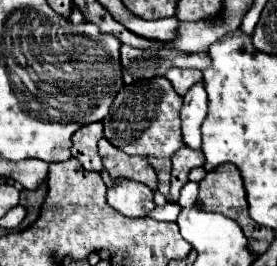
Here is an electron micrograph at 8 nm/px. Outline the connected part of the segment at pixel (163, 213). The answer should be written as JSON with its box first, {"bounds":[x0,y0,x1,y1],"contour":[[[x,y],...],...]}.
{"bounds":[150,202,182,222],"contour":[[[170,202],[170,204],[164,204],[164,206],[156,206],[156,210],[150,212],[150,218],[154,218],[154,220],[164,220],[164,222],[176,222],[180,210],[182,210],[180,204]]]}

